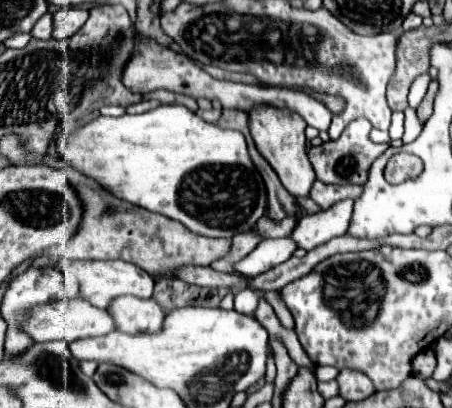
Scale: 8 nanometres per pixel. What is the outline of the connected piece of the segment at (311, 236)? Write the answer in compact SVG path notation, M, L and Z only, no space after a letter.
M344 199L340 203L334 203L326 211L318 211L314 215L302 217L298 221L298 227L292 233L292 239L306 251L334 239L346 233L352 217L352 199Z

